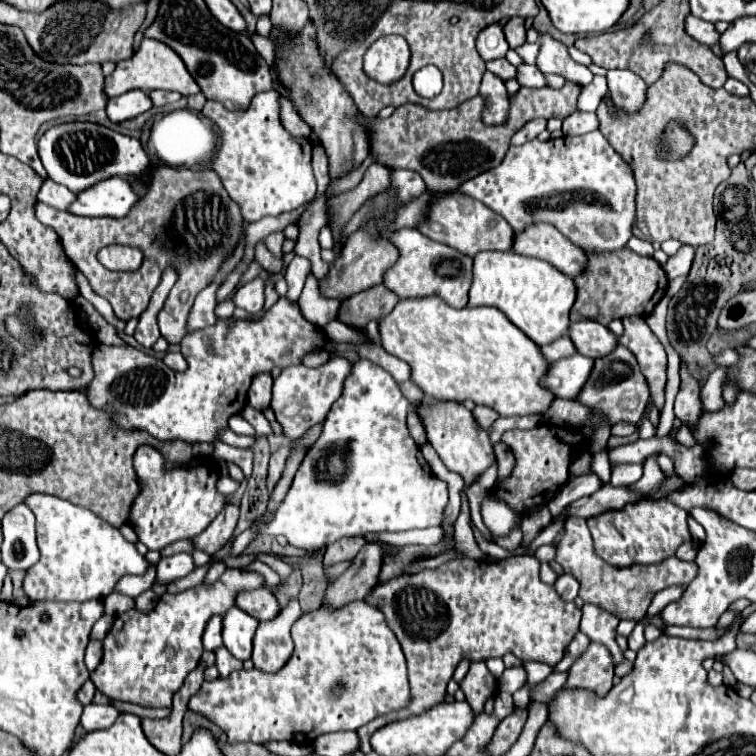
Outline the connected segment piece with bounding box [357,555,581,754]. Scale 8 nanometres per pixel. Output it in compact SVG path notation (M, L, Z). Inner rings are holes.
M533 555L499 562L463 558L445 562L435 570L403 574L371 590L367 602L385 614L403 648L413 698L405 710L383 714L357 730L361 752L369 752L369 738L381 726L421 714L443 702L447 682L463 658L477 662L511 652L519 660L535 660L549 666L563 658L563 650L579 632L581 610L575 602L565 602L551 584L543 584L539 572L540 563Z

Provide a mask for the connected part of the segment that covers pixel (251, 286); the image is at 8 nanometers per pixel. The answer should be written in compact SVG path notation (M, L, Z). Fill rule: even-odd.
M255 278L251 282L247 282L243 288L239 288L233 296L233 302L235 302L235 308L243 308L245 312L249 314L257 314L261 308L263 308L263 280L261 278Z

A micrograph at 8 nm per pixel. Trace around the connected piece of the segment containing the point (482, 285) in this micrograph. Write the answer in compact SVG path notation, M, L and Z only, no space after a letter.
M481 252L473 256L473 282L469 306L499 308L537 346L549 344L569 330L569 310L575 302L575 284L545 260L519 256L515 252Z

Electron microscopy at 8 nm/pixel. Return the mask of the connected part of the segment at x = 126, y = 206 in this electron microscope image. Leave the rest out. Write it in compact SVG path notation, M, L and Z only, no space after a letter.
M107 178L105 182L97 182L97 186L91 186L89 190L77 192L75 202L69 206L69 214L77 216L111 216L111 218L123 218L129 214L129 210L137 202L137 194L131 190L129 182L125 178Z

